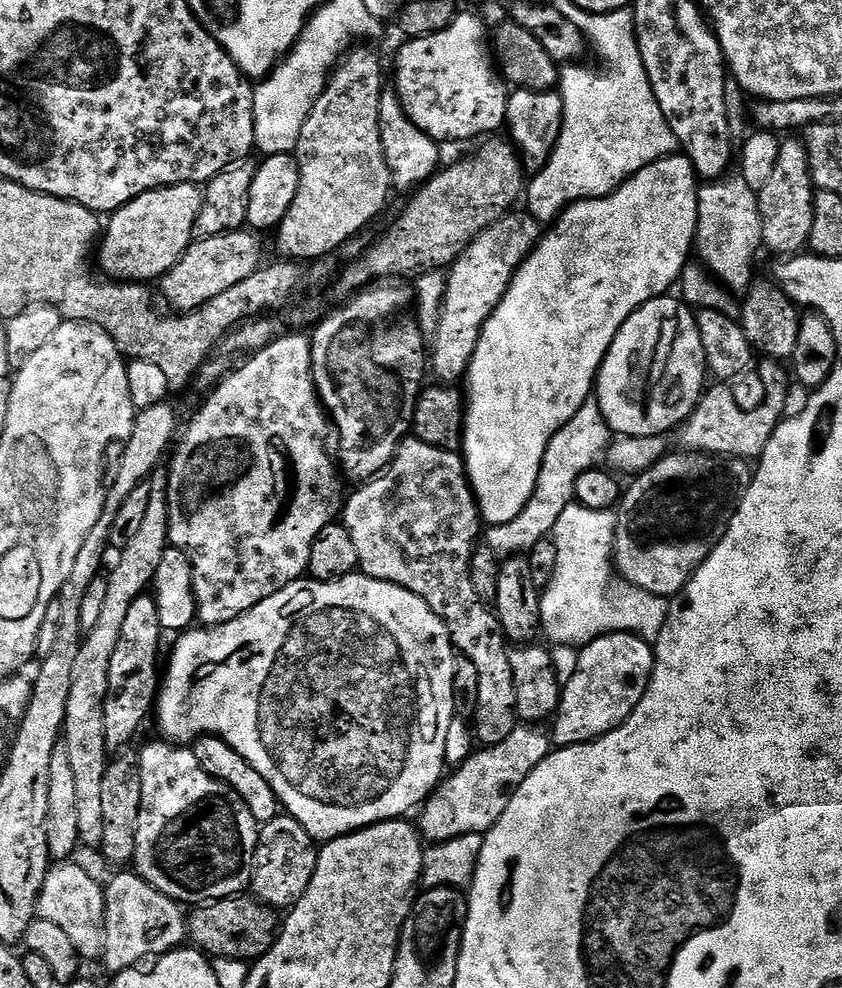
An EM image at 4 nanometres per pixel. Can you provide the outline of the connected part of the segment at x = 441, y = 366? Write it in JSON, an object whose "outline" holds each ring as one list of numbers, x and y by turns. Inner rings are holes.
{"outline":[[527,210,516,211,509,211,501,220,494,222,486,230,482,230,478,234,478,238,474,238,470,242,470,246,457,258,456,263,452,265,447,273,448,285,444,295,444,305,440,311,440,325,434,337,436,353,433,356,431,353,430,356,431,371,432,368,436,371,436,376,440,379,437,381,441,385,452,386,465,379,468,363,472,361,472,355,478,346,480,329,483,328,484,323,490,318,490,314,494,314,498,302,502,302,502,298,514,278,514,274,522,266,525,258,531,254,533,248,536,247,536,243,540,241,542,235,540,221,534,219,531,212]]}

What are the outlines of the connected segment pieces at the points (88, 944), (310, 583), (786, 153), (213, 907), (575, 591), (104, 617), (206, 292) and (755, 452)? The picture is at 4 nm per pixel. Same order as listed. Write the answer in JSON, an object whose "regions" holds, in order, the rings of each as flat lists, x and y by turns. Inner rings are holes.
{"regions":[[[56,862,49,867,36,910,39,919,56,923,70,937,70,942,74,942,74,950,78,950,81,961,99,961,104,955,104,888,82,865,76,863]],[[363,574,344,576,340,580,331,580,325,584,320,580,301,578,292,584,288,584,282,590,278,590,278,594,274,594,270,598,258,602,258,606,254,606,246,614,242,614,225,624,214,624,211,627,193,627,191,630,185,631,177,640,180,641,173,646,172,657,169,660,167,657,166,668,168,664,168,673,166,671,163,673,162,683,158,689,158,695,154,705,154,721,156,720,157,726,160,727,161,733,159,732,159,735,165,741,171,742,176,746,191,745,193,741,205,734,218,736,220,739,226,741,231,748,238,750,238,754,242,754,242,758,246,758,246,762,250,762,250,766,254,766,254,770,258,770,258,774,262,774,262,778,266,778,266,782,270,782,274,794,281,802,283,811,287,815,294,817,312,835,313,840,327,842,336,839,337,836,347,836,350,832,358,832,361,828,368,828,372,824,381,824,383,820,395,820,397,818,407,817,409,815,407,812,411,808,413,810,419,809,424,801,432,795,437,785,445,779,446,734,450,734,450,722,456,716,456,707,454,706,454,666,456,665,458,653,452,646,452,639,442,622,442,618,438,618,438,614,434,614,434,610,430,610,430,606,422,598,418,598,418,594,414,594,397,584,392,584,388,580,375,580,373,576,365,576]],[[785,139,778,150,778,163,774,175,766,186,758,189,762,240,765,249,777,252,780,258,791,258,808,248,810,226,814,226,814,198,816,192,810,175,808,155,803,139]],[[248,894,239,896,227,896,224,900,214,900,206,904,193,907,187,917,188,934,187,939,193,940,195,947,199,951,212,958,234,958,235,960,246,960,255,962,260,957,272,949,272,943,276,941,278,935,278,916,267,904,260,903,259,900]],[[575,502,562,511,554,531,554,574,540,597,540,626,543,635,548,635,554,643,583,646,612,632,628,632,654,642,662,634,668,617,669,601,636,588,614,574,612,547,615,537,615,511,590,510]],[[163,479,151,481,152,485,152,497,150,498,150,507,146,509,146,518,142,522,142,527,138,535,127,544,124,549,119,553,120,561,112,568,112,573,107,573,106,579,108,585,106,586,106,599,102,606,100,617,98,617,98,623,94,625,94,630,90,630,80,641,80,649,78,650,78,658,74,662,74,675,70,677,70,702,66,702,66,722,64,723,64,735,62,737,62,747,66,750,66,754,70,758,70,767,72,773,74,773,76,797,78,798,78,834,80,835,81,845,86,849,92,848,92,850,99,849,102,842,102,830,104,829,104,823,102,823,102,778,106,778,106,770,108,769,108,762,110,759,110,749,106,746,106,725,104,720,104,707,106,706,106,694,108,693,108,687,110,686,110,658,114,658,114,650,118,650,118,638,122,638,122,626,126,623,130,606,134,606,134,602,139,596,145,595,153,587,156,579,156,571,158,570,158,562,162,562,162,554,166,549,170,547,168,542,168,502,166,499,166,484]],[[241,230,230,234,218,234,218,238,193,239,179,262,165,276,159,277,158,285,160,284,161,292,159,295,162,300,164,295,165,302,169,304,167,307,176,314,193,312,206,302,210,302,210,298,218,298,218,294,230,290,230,286,238,286,238,282,246,282,246,278,250,278,250,274,254,274,265,263,264,244,256,236,259,235,255,231]],[[764,358,761,361,760,388,764,393,761,394,760,401,753,408,743,408,740,405,739,398,728,389,731,388,728,386,716,386,720,388,709,387,701,395,700,400,696,403,695,410,688,415,688,419,684,421,678,432,681,442,684,443,681,445,687,451,709,452,712,456,731,456,745,462,751,461,751,456,752,459,758,458,764,453,766,446,770,442,770,438,774,434,774,430,780,425,781,420,785,419,786,411,784,412,784,407,788,404,788,380,790,384,790,376,783,363,771,358]]]}

